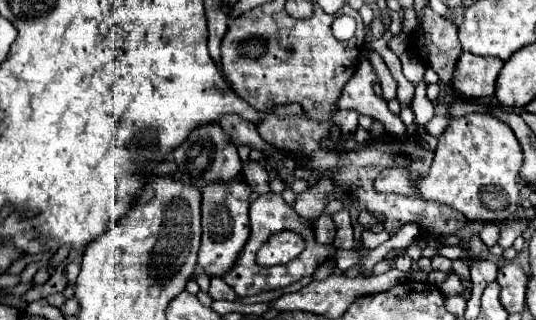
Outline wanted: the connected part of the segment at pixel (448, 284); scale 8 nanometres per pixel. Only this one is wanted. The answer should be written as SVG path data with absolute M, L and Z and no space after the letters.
M451 273L443 283L441 283L441 293L445 295L445 297L449 297L449 295L455 295L455 293L459 293L459 291L463 291L463 285L461 285L461 281L459 281L459 275L455 275L455 273Z

